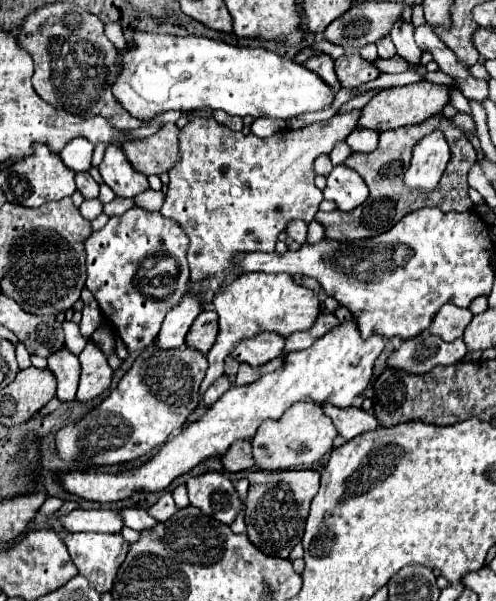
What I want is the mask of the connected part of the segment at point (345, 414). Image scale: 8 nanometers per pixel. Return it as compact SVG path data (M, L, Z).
M322 405L326 415L332 419L334 427L338 429L338 435L344 439L352 439L360 433L378 429L378 421L374 415L360 407L350 407L350 409L338 409L334 405Z

